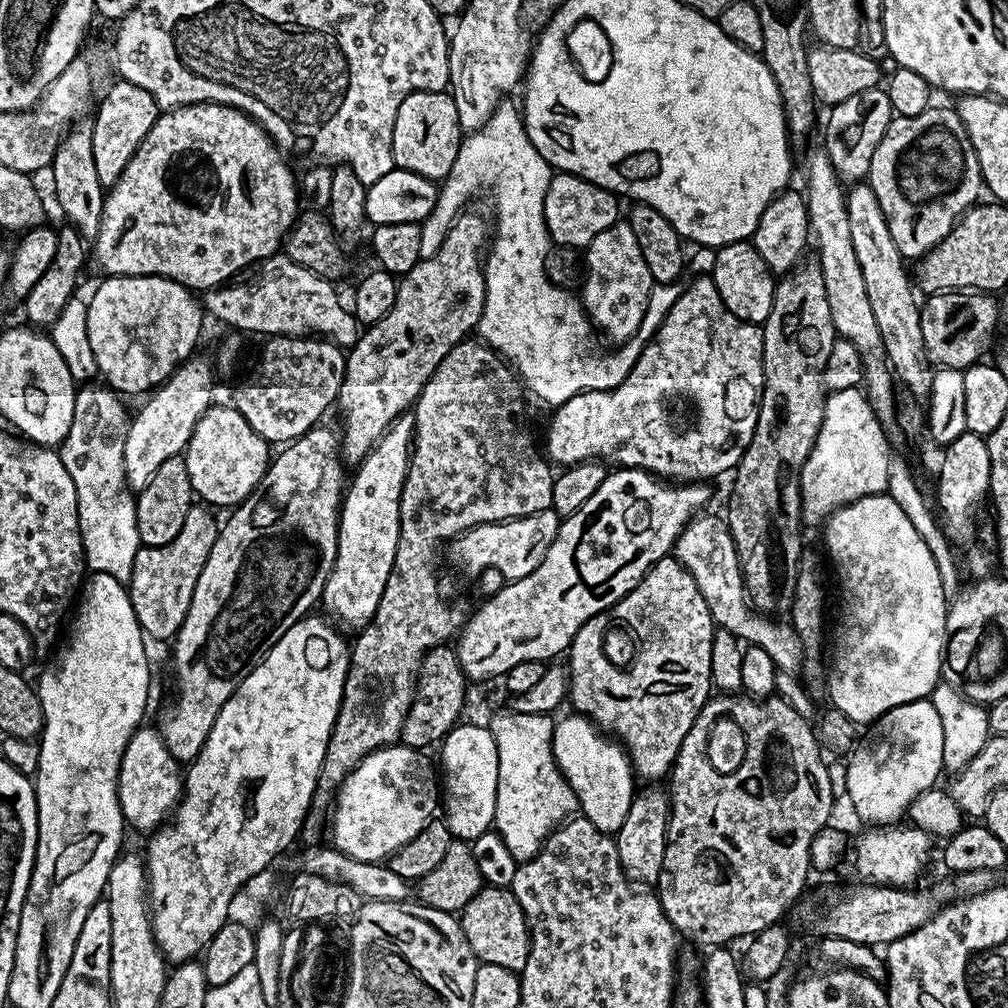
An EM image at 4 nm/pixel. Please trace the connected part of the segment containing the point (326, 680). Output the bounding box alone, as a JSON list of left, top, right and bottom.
[146,614,350,966]

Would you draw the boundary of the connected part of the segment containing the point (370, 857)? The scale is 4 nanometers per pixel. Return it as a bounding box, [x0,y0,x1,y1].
[331,742,442,864]

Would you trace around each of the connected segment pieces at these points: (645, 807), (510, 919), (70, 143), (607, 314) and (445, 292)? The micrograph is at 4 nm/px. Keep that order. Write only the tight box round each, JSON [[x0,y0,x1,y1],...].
[[614,786,670,886],[458,886,532,974],[50,126,106,241],[582,218,654,340],[338,210,490,466]]

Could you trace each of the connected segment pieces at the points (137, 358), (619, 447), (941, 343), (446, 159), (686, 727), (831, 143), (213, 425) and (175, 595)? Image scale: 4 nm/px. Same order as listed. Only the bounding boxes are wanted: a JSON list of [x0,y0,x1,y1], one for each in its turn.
[[90,276,202,394],[546,274,764,482],[920,290,1000,368],[392,92,462,182],[566,558,714,782],[822,87,894,182],[182,406,270,510],[127,506,218,641]]

